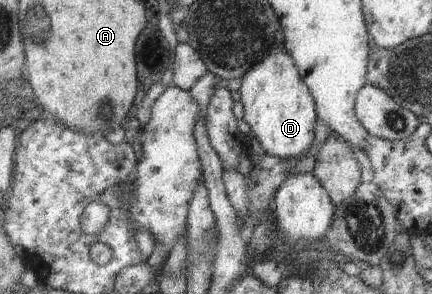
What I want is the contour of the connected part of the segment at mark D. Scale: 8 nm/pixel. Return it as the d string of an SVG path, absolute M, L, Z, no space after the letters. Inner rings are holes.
M273 46L267 58L245 74L239 90L244 105L243 120L249 125L250 134L263 146L265 154L283 160L305 158L309 154L315 144L316 100L285 47Z

